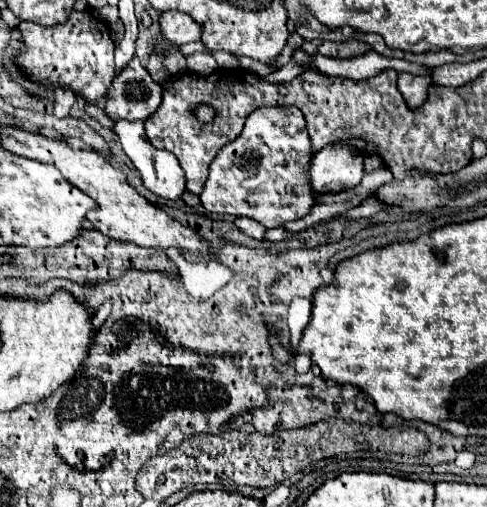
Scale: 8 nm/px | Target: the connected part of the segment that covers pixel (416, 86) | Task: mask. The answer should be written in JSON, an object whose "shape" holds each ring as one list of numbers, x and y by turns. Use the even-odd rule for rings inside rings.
{"shape":[[399,73,397,85,405,101,413,107,419,107,427,99,427,87,431,85,431,79,421,75,411,75,411,73]]}

